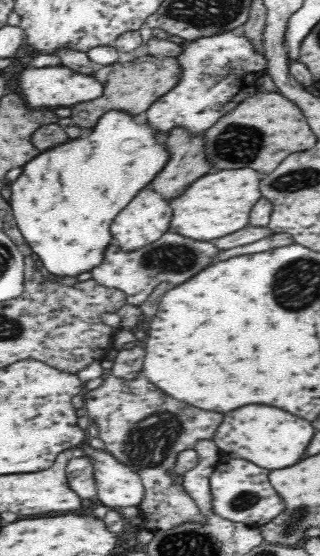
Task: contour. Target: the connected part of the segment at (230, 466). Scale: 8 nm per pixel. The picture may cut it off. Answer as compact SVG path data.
M231 459L218 464L209 478L211 510L218 518L259 529L272 522L286 510L286 502L272 486L269 474L270 470L244 459Z

